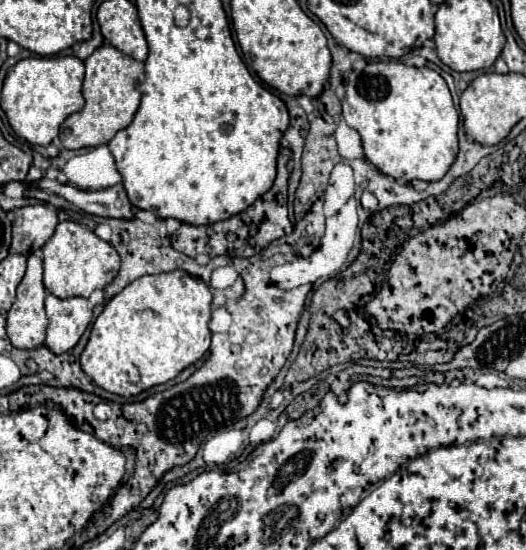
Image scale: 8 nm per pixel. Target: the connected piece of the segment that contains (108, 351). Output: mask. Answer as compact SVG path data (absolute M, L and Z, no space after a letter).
M180 269L170 273L144 275L136 279L124 291L120 291L110 301L106 301L104 311L96 317L92 325L90 341L80 355L84 373L98 387L122 397L138 395L154 385L174 379L182 369L202 359L210 347L210 337L212 337L208 329L210 303L212 303L210 287L198 277L192 277L190 273L182 273Z

